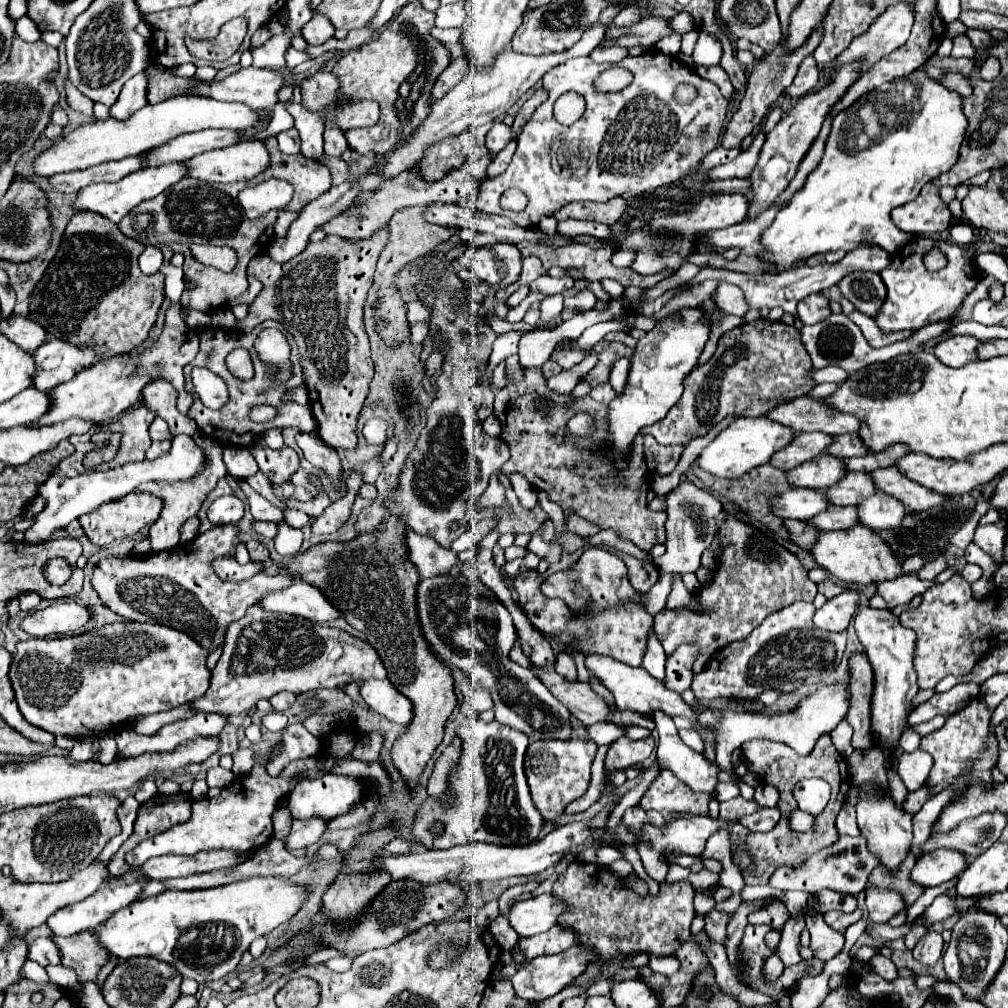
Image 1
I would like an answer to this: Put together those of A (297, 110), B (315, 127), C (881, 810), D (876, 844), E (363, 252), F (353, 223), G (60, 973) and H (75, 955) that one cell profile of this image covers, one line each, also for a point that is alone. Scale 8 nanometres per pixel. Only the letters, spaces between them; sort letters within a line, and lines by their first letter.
A B
C D
E
F
G
H

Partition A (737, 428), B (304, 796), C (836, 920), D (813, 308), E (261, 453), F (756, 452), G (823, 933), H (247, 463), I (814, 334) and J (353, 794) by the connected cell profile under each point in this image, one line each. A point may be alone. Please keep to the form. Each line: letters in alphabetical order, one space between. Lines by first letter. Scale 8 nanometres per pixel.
A F
B J
C
D
E
G
H
I

